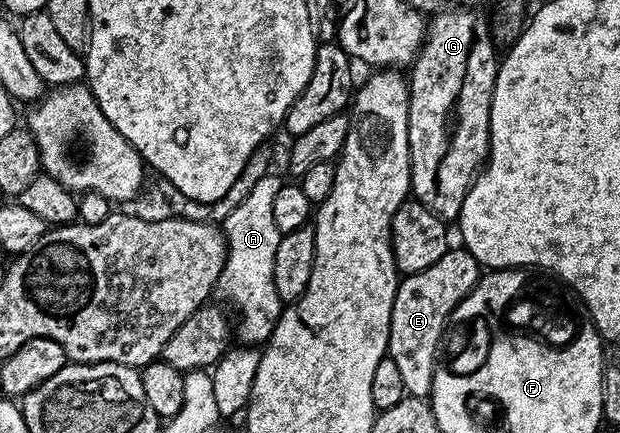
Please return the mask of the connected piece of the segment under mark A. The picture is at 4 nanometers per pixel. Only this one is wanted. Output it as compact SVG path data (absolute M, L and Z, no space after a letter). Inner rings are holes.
M275 173L263 176L249 197L221 223L227 243L227 259L217 289L237 307L239 323L235 325L235 335L236 338L238 335L238 342L244 346L259 347L266 344L283 310L283 302L273 282L273 259L282 237L274 222L273 202L282 184L282 178L275 176Z

